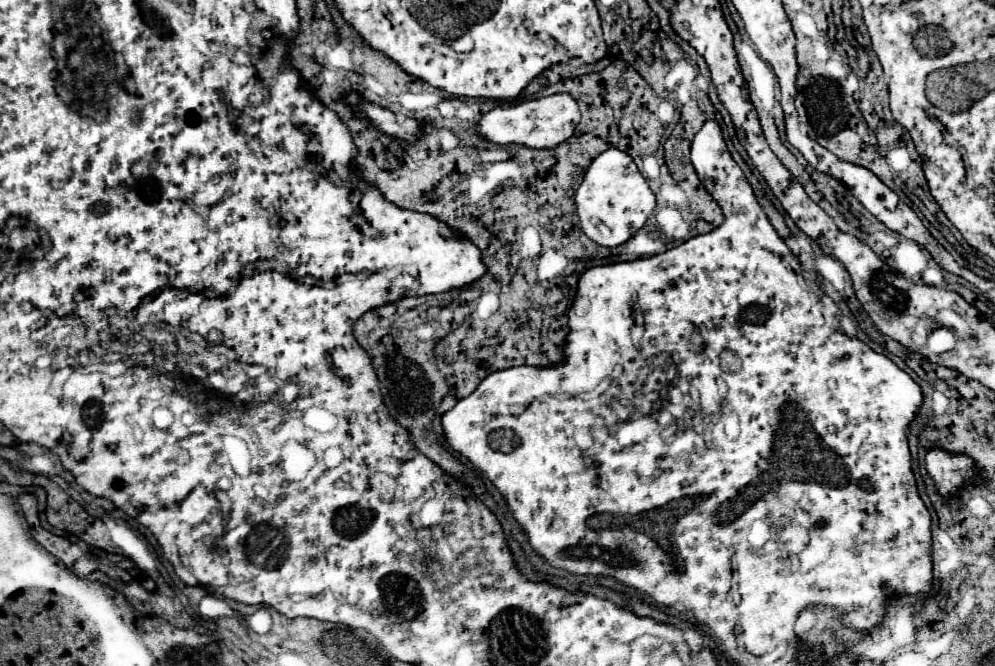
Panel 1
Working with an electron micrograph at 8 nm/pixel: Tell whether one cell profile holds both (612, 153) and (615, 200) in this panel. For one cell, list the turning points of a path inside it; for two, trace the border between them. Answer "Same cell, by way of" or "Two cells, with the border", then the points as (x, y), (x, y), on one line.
Same cell, by way of (613, 177)

